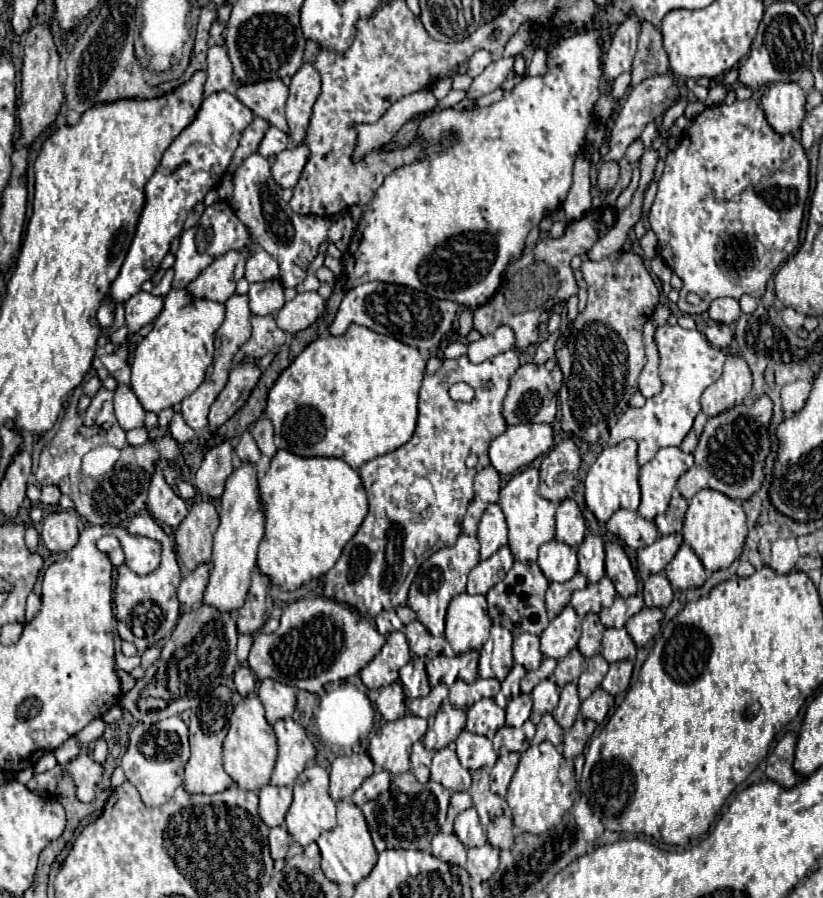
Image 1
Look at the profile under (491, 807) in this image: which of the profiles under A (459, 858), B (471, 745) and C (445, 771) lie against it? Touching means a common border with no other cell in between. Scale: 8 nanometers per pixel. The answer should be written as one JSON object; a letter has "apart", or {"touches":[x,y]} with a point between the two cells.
{"A":"apart","B":{"touches":[480,768]},"C":{"touches":[470,781]}}

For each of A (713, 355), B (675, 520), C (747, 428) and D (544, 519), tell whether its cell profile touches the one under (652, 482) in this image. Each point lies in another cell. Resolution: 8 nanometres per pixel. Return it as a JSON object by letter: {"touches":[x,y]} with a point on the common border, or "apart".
{"A":{"touches":[658,451]},"B":{"touches":[665,510]},"C":{"touches":[686,471]},"D":"apart"}

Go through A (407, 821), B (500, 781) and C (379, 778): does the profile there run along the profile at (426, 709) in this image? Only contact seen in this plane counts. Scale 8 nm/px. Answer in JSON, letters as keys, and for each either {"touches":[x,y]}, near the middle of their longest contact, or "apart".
{"A":"apart","B":"apart","C":"apart"}

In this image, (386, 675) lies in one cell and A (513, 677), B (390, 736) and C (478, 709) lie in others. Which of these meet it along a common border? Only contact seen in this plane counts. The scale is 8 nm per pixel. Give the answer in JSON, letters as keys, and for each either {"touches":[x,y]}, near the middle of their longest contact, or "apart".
{"A":"apart","B":"apart","C":"apart"}

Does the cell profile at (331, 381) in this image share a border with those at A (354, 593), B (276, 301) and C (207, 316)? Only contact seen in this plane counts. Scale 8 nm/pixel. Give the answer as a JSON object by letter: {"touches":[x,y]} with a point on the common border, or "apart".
{"A":{"touches":[411,436]},"B":"apart","C":"apart"}

